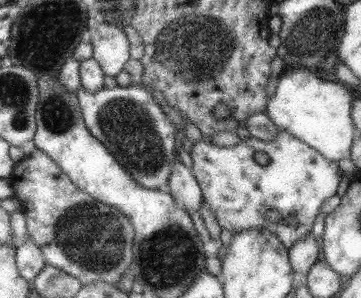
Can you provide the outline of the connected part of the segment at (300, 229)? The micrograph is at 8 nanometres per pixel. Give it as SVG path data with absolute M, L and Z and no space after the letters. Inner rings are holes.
M283 129L279 130L275 139L268 143L252 136L233 147L219 147L219 145L201 140L195 143L190 155L193 160L192 173L202 189L205 204L215 212L215 220L222 229L228 229L236 235L245 229L267 228L276 233L288 249L310 233L321 205L337 193L341 177L345 174L337 162L328 160L317 149L306 145ZM257 151L267 153L270 161L268 165L257 163L255 160ZM270 209L277 211L285 223L271 222L267 218L267 211Z

